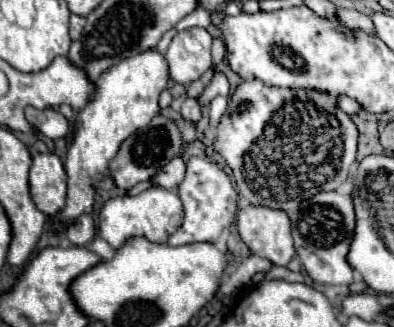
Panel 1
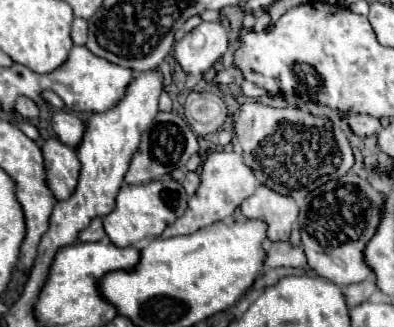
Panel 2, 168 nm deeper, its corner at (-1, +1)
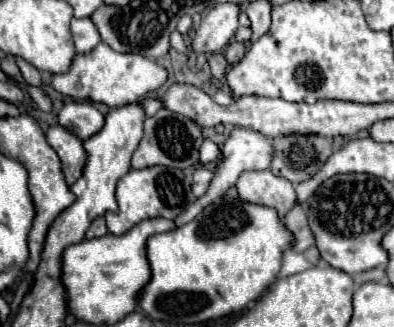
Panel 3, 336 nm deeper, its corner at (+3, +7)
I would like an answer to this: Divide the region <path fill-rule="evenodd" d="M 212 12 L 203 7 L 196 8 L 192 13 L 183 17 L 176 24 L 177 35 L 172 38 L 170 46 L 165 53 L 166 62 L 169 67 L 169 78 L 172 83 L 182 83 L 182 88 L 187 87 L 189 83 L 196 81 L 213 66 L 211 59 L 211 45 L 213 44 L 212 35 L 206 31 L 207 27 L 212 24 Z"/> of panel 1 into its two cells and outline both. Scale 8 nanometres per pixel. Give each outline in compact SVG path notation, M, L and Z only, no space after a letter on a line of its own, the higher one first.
M198 6L192 13L183 17L183 19L176 24L176 30L180 32L185 31L185 29L191 29L191 27L207 28L212 24L211 14L212 12Z
M191 27L191 29L177 32L177 35L172 38L170 46L168 46L165 53L166 62L169 67L169 78L172 83L174 81L182 83L182 88L185 88L189 83L200 79L213 66L213 59L211 59L213 38L206 30L206 28Z

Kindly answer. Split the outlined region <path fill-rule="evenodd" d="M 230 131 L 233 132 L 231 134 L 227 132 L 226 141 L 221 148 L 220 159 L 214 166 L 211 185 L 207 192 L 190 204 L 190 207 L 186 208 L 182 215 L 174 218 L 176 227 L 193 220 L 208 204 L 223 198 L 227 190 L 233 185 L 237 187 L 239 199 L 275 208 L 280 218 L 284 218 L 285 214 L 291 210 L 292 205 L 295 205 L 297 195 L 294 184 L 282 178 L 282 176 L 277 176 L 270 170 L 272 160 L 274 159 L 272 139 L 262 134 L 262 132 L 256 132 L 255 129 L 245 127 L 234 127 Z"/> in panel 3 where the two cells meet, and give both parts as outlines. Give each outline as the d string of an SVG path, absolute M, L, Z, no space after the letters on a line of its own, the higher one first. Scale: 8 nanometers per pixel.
M234 127L227 132L227 138L224 145L221 148L220 159L214 166L213 181L209 186L207 192L200 196L190 204L190 207L186 208L186 211L182 215L174 218L176 227L182 226L183 224L193 220L199 212L203 211L208 204L212 204L223 198L229 188L236 184L239 176L246 170L265 170L270 169L272 160L274 159L274 144L270 137L265 136L262 132L256 132L255 129L249 129L245 127Z
M270 169L246 170L234 185L239 199L275 208L280 218L285 217L297 200L294 184Z

